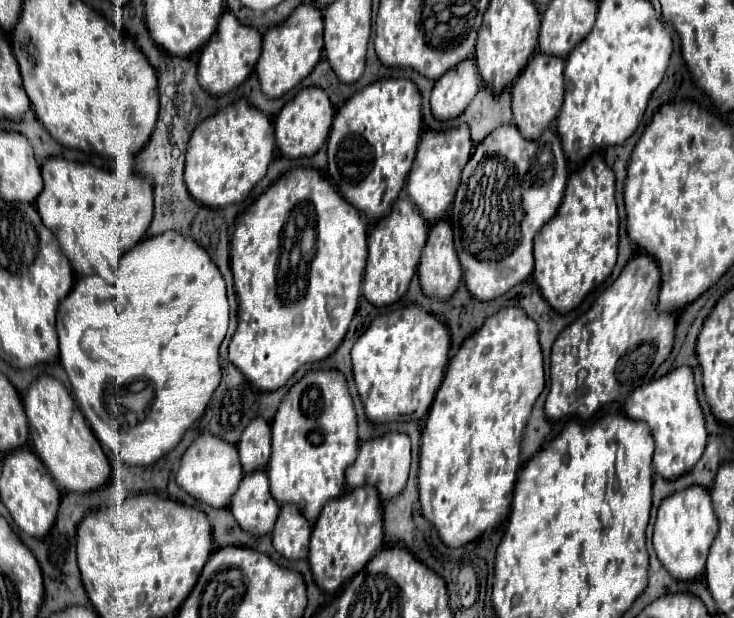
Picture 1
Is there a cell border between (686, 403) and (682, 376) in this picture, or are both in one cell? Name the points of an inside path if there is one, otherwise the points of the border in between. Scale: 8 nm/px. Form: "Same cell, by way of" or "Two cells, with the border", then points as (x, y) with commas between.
Same cell, by way of (681, 390)

